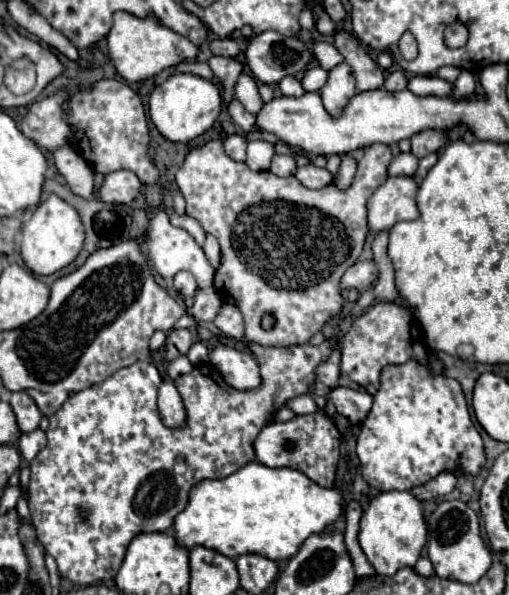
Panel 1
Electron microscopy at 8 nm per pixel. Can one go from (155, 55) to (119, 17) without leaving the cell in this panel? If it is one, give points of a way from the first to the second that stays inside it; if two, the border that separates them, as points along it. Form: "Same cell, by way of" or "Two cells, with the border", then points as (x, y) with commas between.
Same cell, by way of (131, 43)

